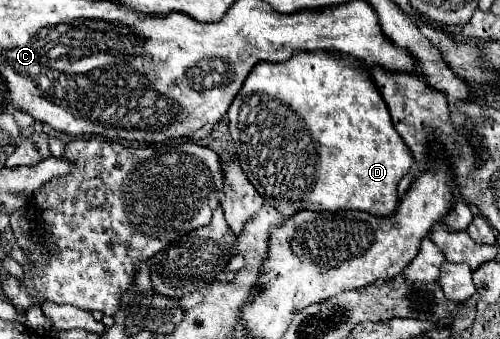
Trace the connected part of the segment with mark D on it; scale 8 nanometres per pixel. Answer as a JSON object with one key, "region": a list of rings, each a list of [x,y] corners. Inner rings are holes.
{"region":[[[311,51],[295,53],[283,63],[259,61],[233,99],[227,117],[241,169],[257,193],[285,217],[303,209],[357,209],[373,215],[395,213],[397,185],[409,173],[413,155],[395,131],[387,103],[375,81],[355,57],[339,51]]]}

